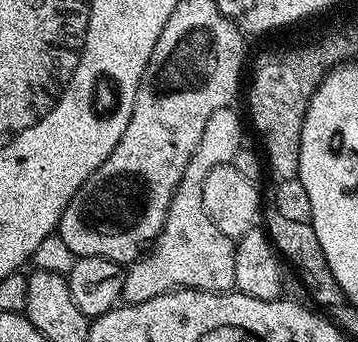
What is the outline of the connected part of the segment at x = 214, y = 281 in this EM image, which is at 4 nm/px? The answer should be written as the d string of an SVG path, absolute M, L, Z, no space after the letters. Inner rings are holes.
M235 107L218 109L209 115L209 123L205 123L205 135L201 135L201 143L197 143L197 151L193 151L171 200L171 207L167 210L163 232L149 251L144 252L138 261L126 266L122 296L126 304L145 303L180 286L184 289L203 289L207 293L225 293L235 289L235 241L221 235L213 219L209 219L203 192L207 172L218 165L234 162L237 151L244 145L243 121Z

